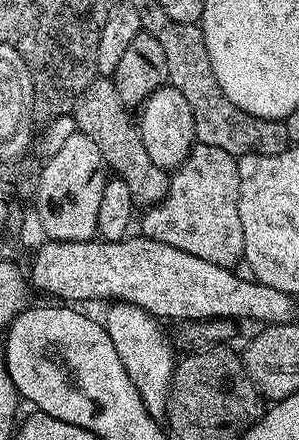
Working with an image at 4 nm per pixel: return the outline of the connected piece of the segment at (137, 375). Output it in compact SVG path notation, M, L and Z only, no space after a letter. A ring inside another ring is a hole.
M117 301L108 307L104 317L102 316L102 324L114 343L114 351L118 351L118 359L122 359L122 367L126 367L130 383L134 383L142 403L147 407L147 416L153 419L163 418L168 407L168 392L177 362L177 358L172 357L172 345L164 334L165 326L137 305Z

